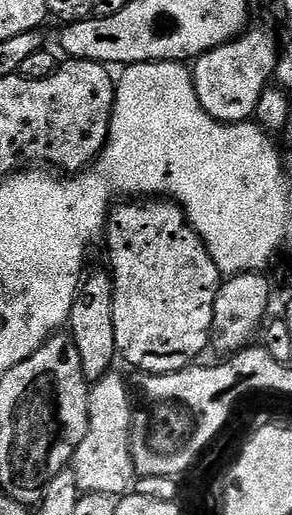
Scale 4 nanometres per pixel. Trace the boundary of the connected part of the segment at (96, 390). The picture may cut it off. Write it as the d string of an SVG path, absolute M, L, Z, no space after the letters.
M117 373L105 375L90 387L90 416L88 433L70 460L69 470L76 477L76 485L82 493L104 493L122 497L135 486L136 472L130 448L132 429L132 391Z

